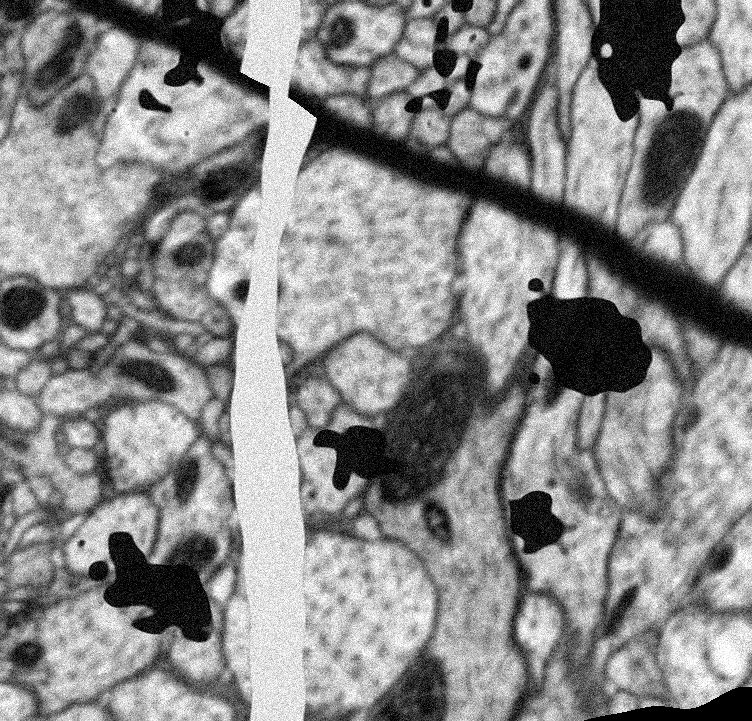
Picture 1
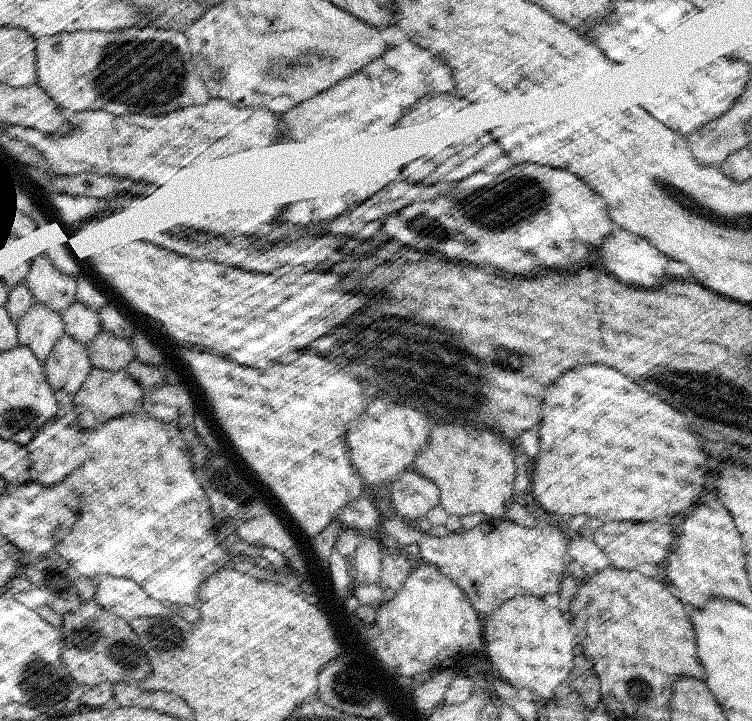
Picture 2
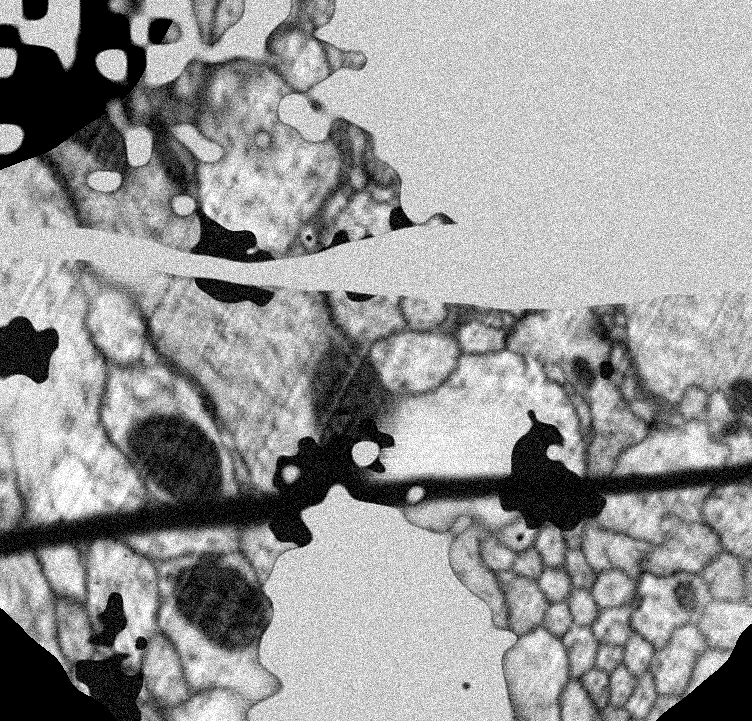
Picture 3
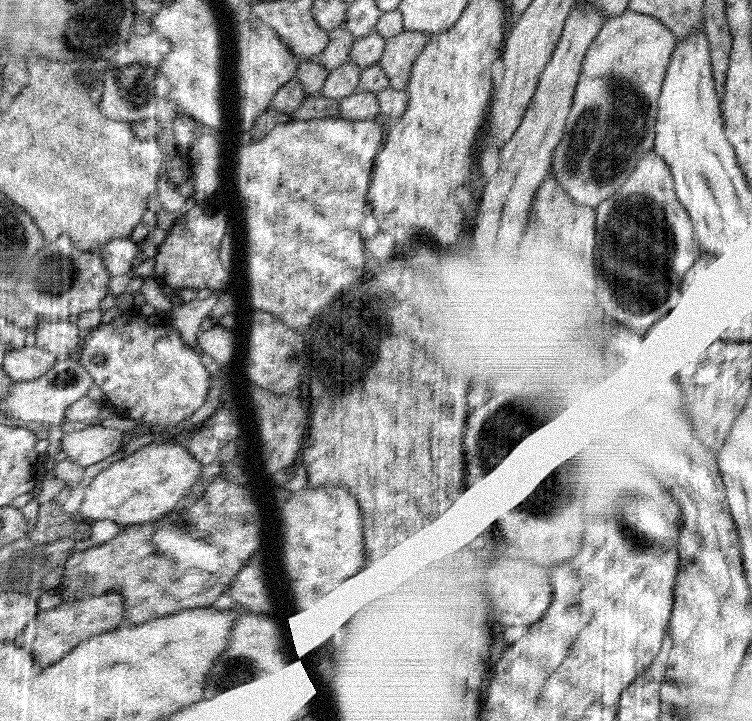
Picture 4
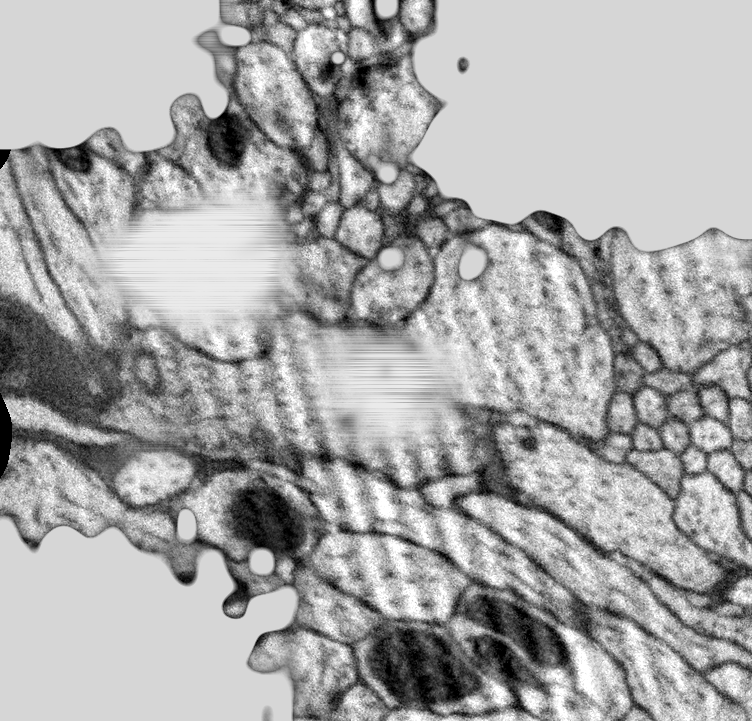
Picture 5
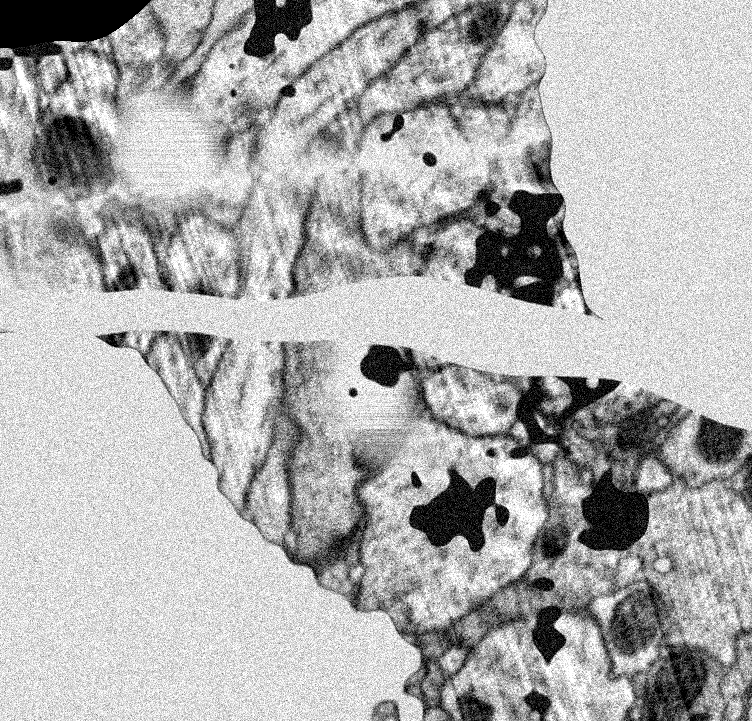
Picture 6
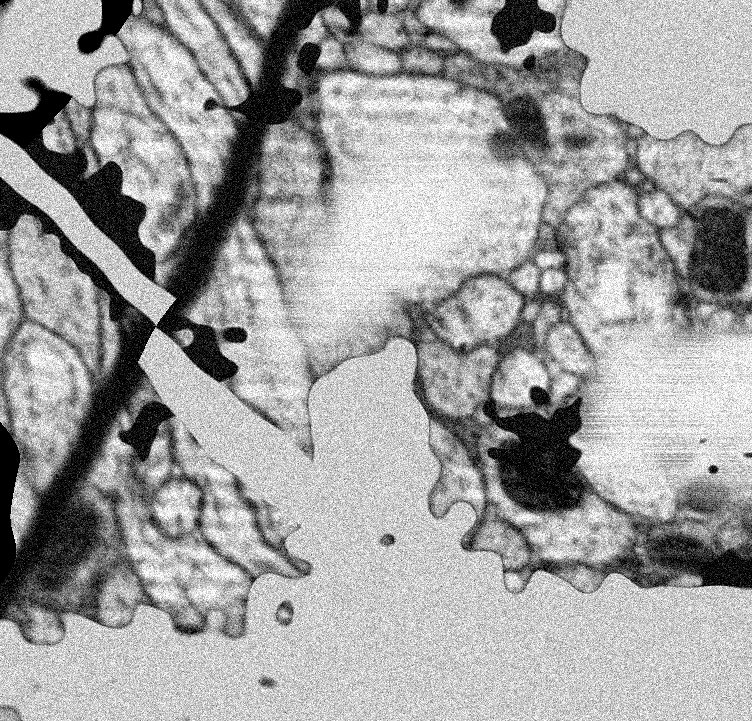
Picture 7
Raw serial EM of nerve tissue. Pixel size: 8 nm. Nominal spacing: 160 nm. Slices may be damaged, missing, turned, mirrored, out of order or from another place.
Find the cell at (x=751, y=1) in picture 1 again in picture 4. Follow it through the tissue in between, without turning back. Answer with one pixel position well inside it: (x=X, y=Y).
(x=690, y=135)

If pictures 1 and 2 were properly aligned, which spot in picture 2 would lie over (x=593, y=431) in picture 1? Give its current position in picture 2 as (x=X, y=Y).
(x=465, y=188)

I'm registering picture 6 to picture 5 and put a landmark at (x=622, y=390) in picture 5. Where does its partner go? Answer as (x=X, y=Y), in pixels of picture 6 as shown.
(x=410, y=635)

